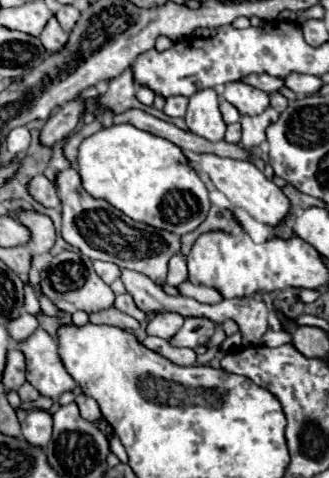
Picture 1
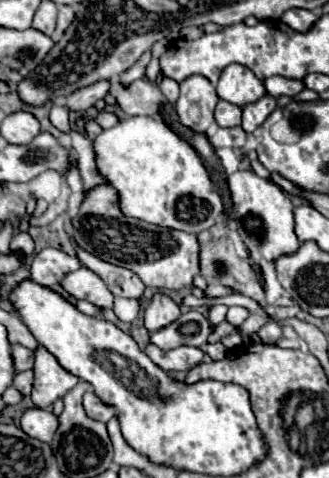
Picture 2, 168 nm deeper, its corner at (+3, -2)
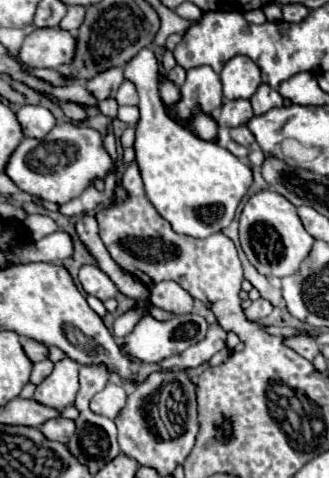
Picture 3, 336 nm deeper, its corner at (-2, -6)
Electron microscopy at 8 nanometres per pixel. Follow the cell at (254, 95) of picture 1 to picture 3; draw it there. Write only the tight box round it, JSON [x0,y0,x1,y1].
[221,55,261,99]

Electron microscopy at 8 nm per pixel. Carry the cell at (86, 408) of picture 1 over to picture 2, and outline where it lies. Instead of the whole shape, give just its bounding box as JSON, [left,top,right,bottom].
[84,391,116,423]

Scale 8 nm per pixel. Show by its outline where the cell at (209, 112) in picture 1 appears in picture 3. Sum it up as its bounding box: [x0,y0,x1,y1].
[175,65,223,125]

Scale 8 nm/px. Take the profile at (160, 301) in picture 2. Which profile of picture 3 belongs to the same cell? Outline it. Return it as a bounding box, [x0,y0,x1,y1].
[151,281,193,315]

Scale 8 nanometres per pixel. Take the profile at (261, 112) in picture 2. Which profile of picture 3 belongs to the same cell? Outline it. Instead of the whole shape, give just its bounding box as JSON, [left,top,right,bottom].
[251,83,283,115]

